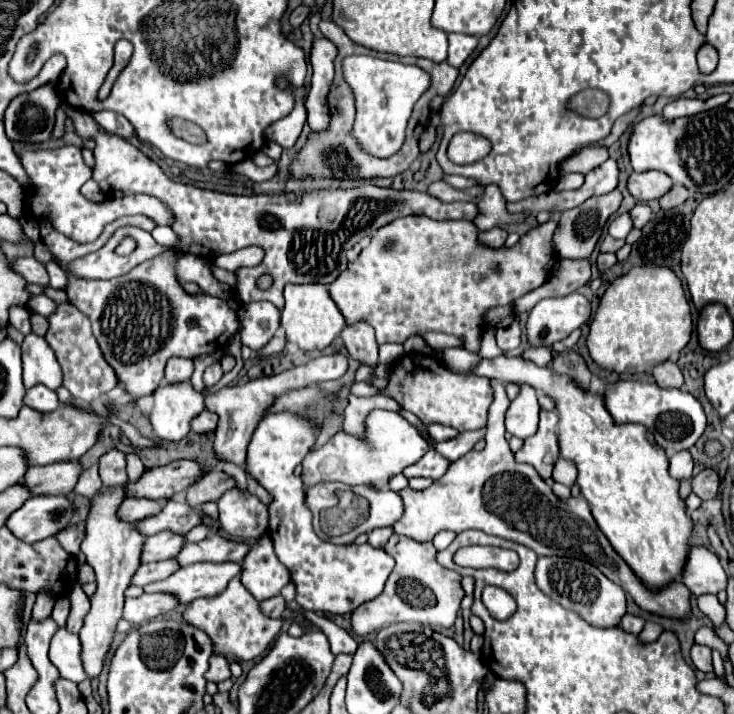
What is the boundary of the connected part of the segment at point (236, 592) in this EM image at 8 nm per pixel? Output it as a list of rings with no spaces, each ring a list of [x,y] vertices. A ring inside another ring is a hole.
[[[239,578],[231,580],[225,592],[221,592],[221,596],[199,598],[187,604],[183,618],[187,624],[203,630],[213,642],[213,654],[223,656],[229,664],[249,662],[265,654],[285,624],[285,618],[275,620],[263,614],[259,602],[253,600],[253,596],[247,592],[247,588],[241,584]]]

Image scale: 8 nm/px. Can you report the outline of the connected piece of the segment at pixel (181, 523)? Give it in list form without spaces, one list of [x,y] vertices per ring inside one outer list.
[[[169,500],[157,516],[151,516],[149,520],[139,520],[137,526],[141,528],[143,536],[153,536],[163,530],[171,530],[175,534],[187,534],[191,528],[199,526],[203,518],[207,516],[201,510],[195,510],[185,502]]]

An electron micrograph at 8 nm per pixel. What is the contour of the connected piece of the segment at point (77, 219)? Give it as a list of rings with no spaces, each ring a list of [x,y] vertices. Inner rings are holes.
[[[63,146],[57,150],[39,150],[39,152],[23,152],[21,164],[27,170],[33,188],[27,190],[25,200],[25,216],[29,218],[49,218],[57,232],[65,234],[75,242],[93,242],[105,228],[105,224],[121,218],[121,216],[143,214],[149,216],[159,226],[173,224],[173,212],[165,208],[161,200],[147,194],[125,196],[119,200],[105,200],[105,202],[89,202],[81,196],[79,188],[91,178],[91,168],[83,162],[81,148],[77,146]]]

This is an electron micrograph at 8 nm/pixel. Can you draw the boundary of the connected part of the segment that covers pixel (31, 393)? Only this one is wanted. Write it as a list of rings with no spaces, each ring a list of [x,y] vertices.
[[[35,384],[35,386],[27,388],[23,402],[37,412],[51,412],[51,410],[59,408],[59,400],[57,400],[55,392],[51,392],[49,388],[45,388],[41,384]]]

